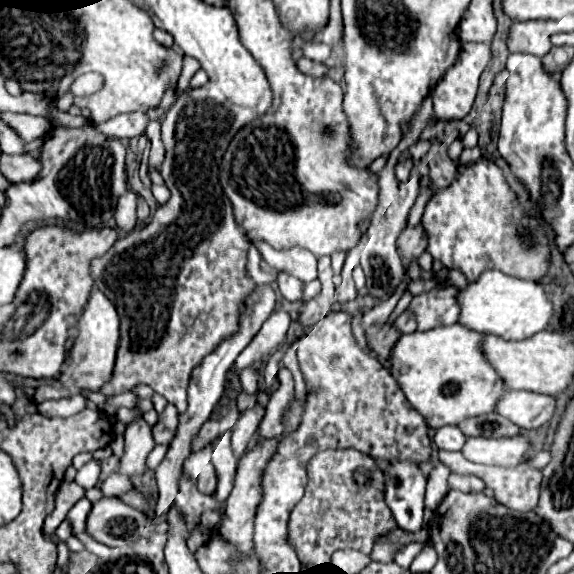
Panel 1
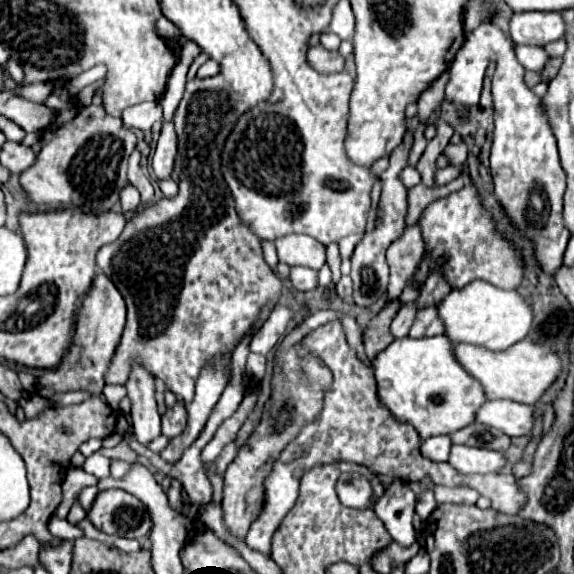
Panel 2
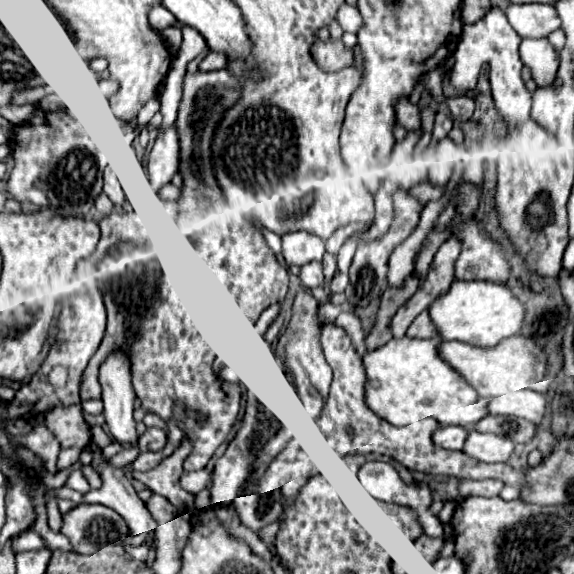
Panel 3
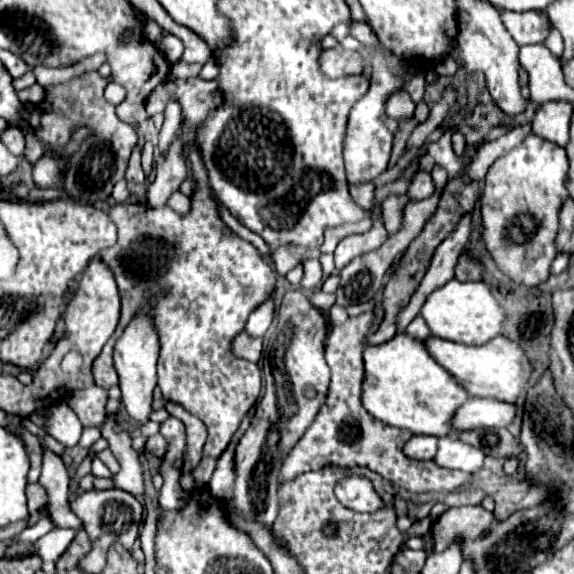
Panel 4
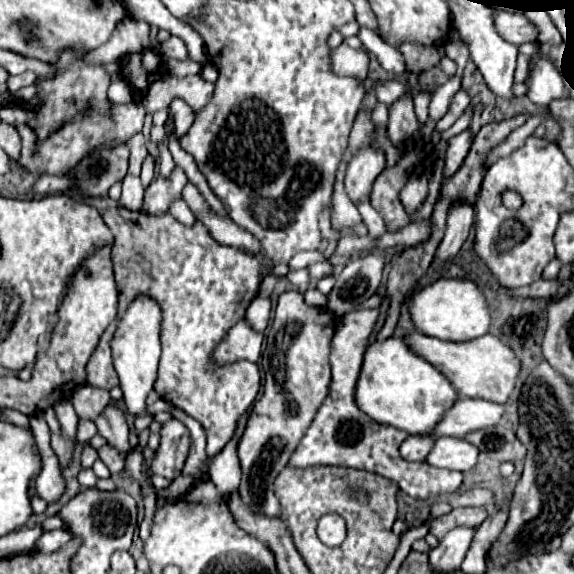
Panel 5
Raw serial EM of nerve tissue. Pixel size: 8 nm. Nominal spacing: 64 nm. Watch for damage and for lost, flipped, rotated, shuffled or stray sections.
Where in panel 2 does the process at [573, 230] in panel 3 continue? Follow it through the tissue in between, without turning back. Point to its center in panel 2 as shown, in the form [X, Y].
[564, 110]

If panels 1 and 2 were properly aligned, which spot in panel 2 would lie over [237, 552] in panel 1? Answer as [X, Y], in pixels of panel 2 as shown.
[228, 562]

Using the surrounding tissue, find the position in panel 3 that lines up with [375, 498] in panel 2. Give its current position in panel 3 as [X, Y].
[399, 486]

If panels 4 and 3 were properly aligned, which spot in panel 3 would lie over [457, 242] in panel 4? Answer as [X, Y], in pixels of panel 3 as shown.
[462, 238]

